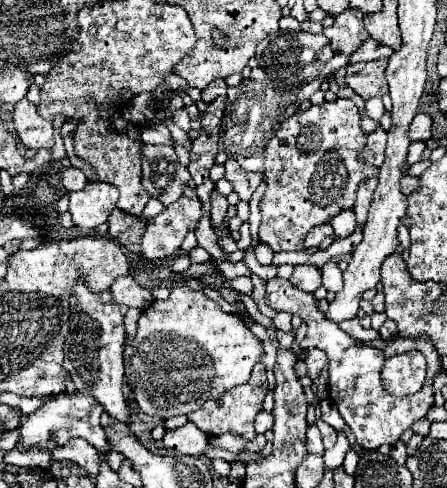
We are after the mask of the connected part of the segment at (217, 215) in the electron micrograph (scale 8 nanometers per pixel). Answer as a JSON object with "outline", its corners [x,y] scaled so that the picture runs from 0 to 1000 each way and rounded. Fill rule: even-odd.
{"outline":[[[479,387],[474,391],[474,461],[501,469],[506,482],[515,482],[515,469],[506,465],[506,416],[510,416],[506,404]]]}

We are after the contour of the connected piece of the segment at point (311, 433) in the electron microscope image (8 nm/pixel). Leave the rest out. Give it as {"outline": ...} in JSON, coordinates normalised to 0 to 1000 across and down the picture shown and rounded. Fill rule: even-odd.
{"outline":[[[689,871],[689,879],[685,879],[685,920],[689,920],[689,928],[707,928],[707,932],[725,928],[716,883],[707,871]]]}

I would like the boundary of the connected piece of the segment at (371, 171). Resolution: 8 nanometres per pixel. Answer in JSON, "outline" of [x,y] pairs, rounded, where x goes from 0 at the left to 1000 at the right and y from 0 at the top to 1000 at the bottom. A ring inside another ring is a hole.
{"outline":[[[752,203],[743,211],[698,215],[685,227],[667,227],[644,240],[591,305],[591,367],[600,387],[582,416],[586,457],[577,490],[604,502],[609,514],[676,514],[680,486],[698,465],[738,453],[770,428],[787,428],[801,379],[814,367],[846,359],[846,342],[801,326],[801,314],[819,301],[819,281],[823,277],[805,264],[805,227],[787,203]]]}

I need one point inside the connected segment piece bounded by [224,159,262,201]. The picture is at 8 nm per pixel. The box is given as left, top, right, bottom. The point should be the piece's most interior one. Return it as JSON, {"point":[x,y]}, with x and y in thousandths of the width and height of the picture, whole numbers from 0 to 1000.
{"point":[546,375]}

